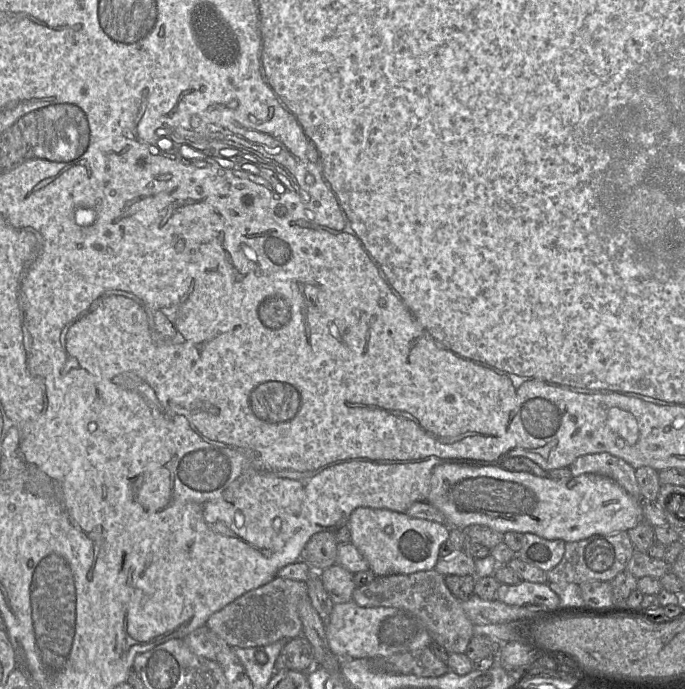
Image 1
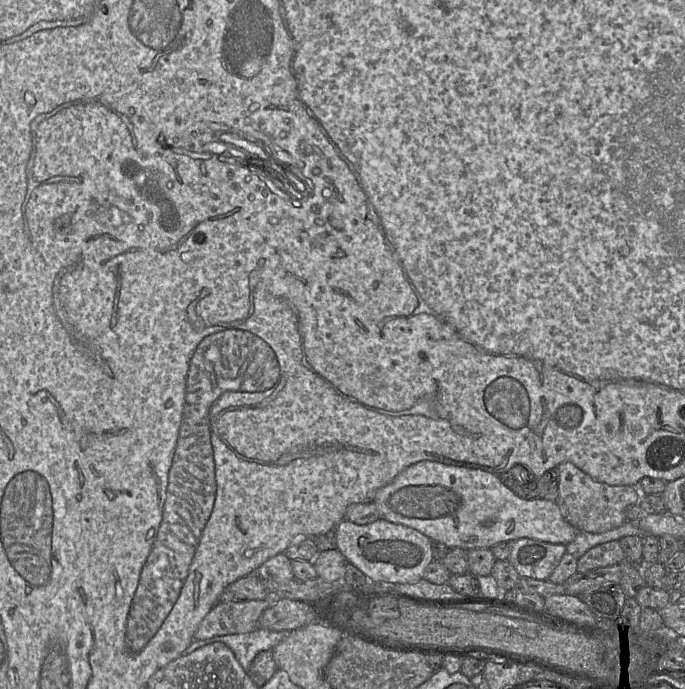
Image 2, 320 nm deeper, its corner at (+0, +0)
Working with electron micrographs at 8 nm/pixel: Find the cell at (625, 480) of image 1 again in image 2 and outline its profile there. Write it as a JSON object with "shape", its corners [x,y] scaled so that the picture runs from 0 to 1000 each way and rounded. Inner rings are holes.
{"shape":[[[820,671],[812,681],[816,692],[812,730],[825,755],[842,771],[879,774],[909,762],[915,756],[914,737],[930,730],[936,718],[930,705],[892,705],[870,698],[834,671]]]}

